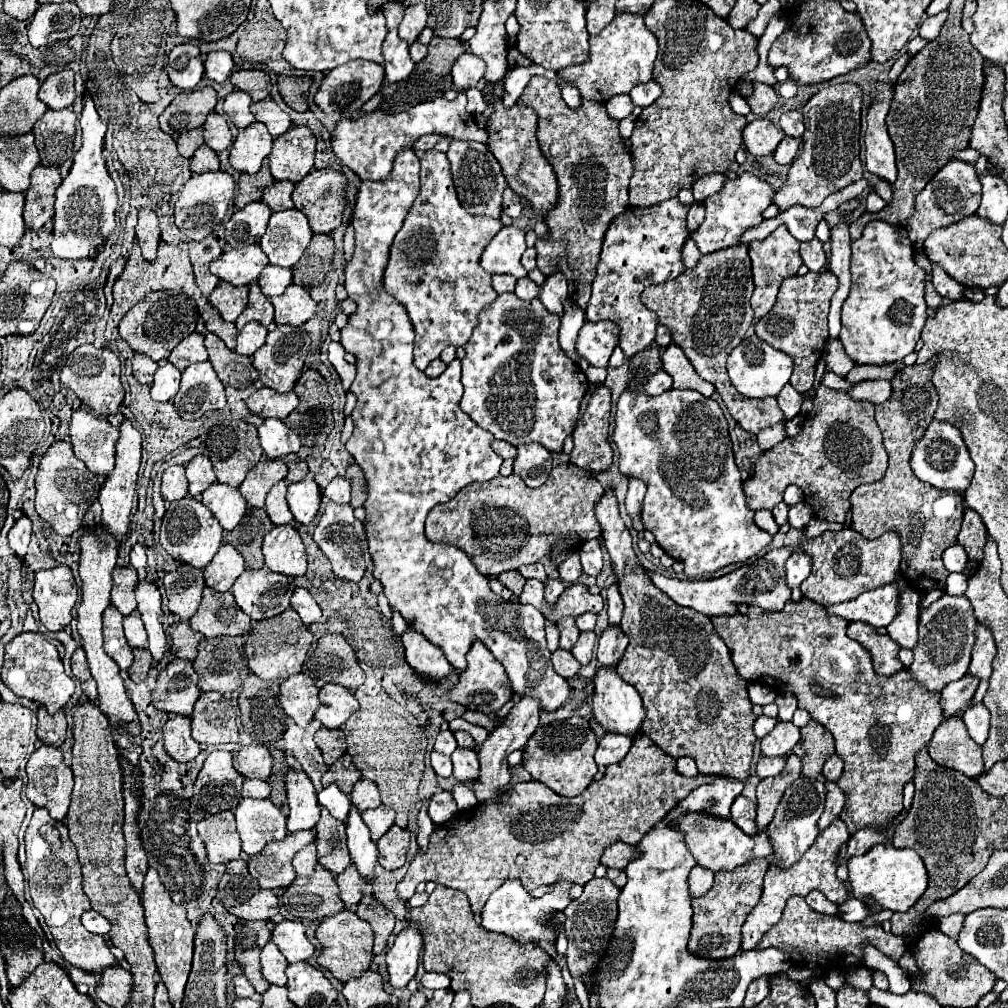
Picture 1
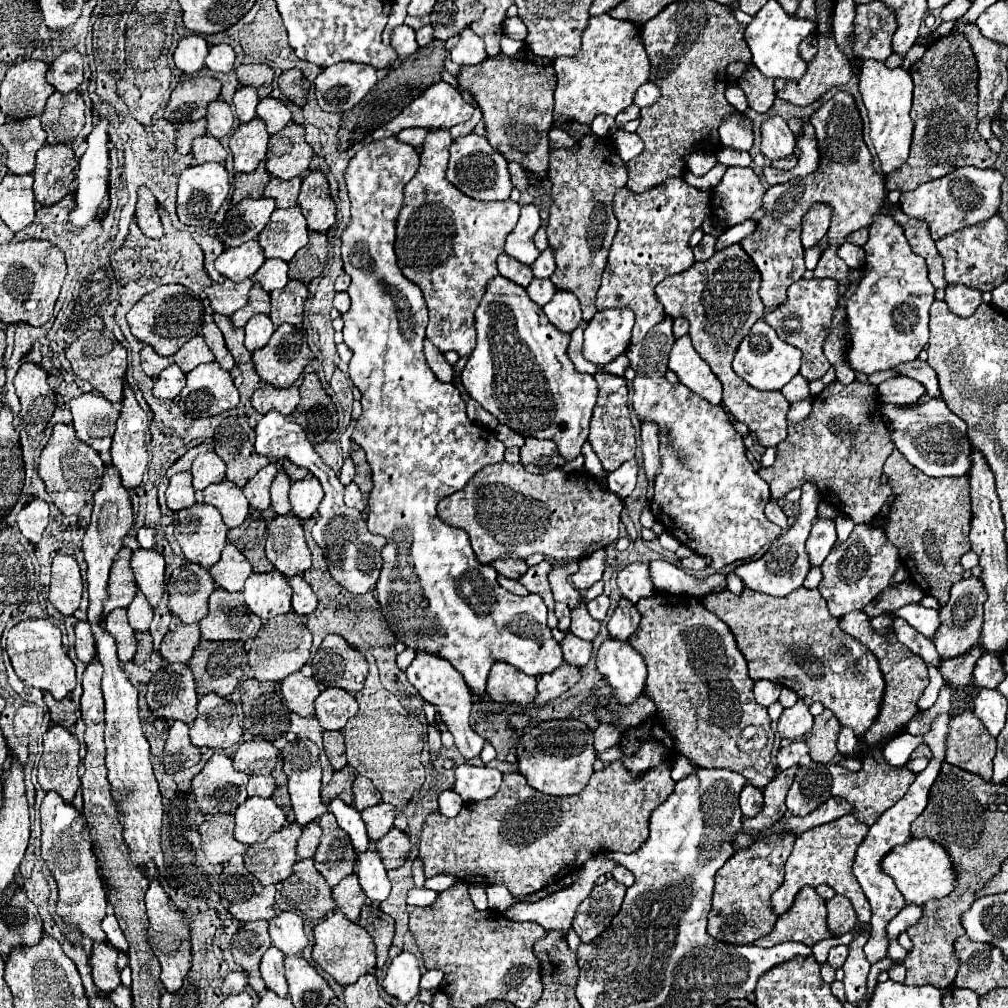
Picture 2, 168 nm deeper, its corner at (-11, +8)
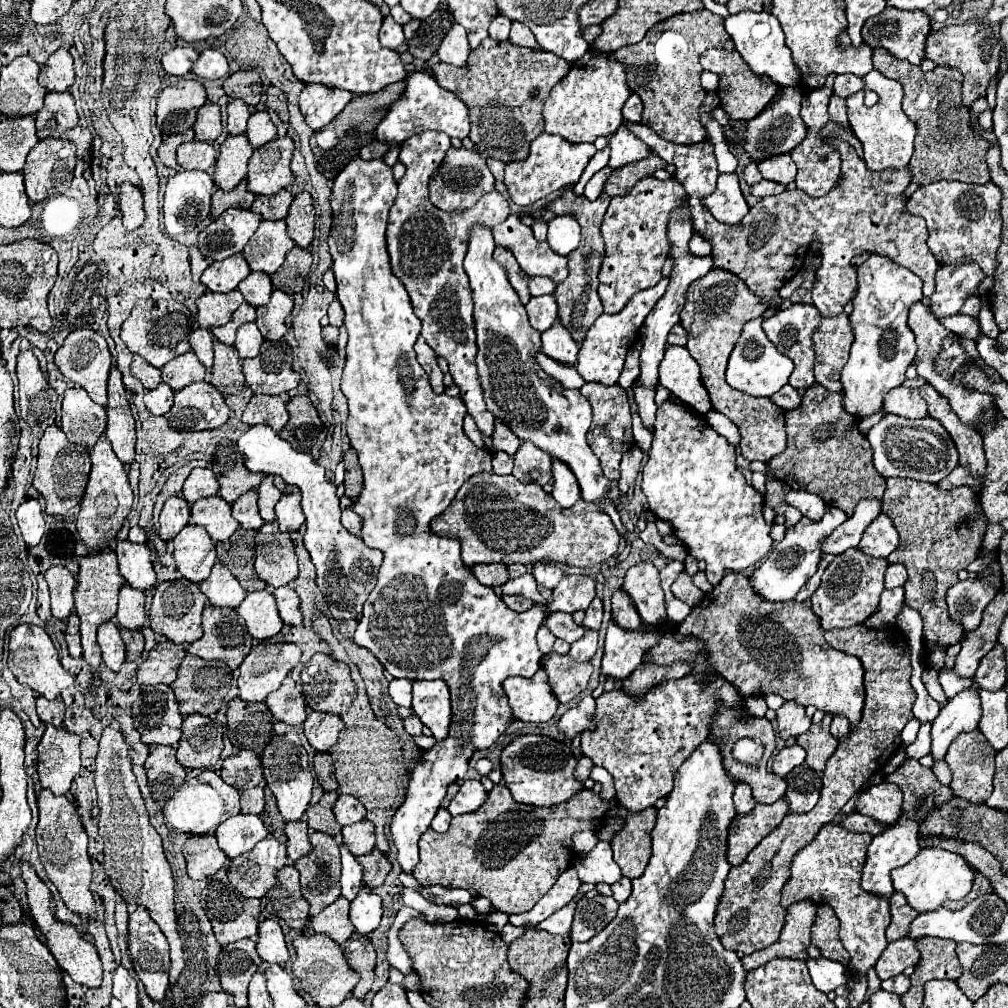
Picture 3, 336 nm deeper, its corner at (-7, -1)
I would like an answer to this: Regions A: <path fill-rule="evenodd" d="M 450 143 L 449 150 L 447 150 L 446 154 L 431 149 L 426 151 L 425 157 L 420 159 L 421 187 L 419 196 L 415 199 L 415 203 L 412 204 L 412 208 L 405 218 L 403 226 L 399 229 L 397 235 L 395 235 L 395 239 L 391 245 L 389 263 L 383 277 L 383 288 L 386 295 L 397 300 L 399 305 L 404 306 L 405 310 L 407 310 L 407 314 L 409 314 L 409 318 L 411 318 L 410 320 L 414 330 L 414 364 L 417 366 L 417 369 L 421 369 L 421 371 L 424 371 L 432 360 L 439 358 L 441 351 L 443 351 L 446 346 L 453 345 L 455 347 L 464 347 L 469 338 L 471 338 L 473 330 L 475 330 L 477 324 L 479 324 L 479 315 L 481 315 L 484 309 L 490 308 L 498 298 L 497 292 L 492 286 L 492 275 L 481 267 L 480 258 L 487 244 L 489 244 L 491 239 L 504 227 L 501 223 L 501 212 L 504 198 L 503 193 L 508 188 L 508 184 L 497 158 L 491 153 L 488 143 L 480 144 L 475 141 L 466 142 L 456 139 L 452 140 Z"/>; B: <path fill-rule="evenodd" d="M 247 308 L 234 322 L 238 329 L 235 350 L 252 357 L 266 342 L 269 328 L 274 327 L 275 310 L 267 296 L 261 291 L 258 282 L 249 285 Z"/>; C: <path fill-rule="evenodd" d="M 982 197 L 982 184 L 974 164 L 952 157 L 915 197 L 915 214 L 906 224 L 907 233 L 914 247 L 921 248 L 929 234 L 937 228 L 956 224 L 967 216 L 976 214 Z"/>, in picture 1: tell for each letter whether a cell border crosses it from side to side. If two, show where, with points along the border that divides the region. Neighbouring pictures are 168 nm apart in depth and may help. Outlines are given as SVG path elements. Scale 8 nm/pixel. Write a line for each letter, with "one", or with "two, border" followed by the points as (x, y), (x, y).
A: two, border (446, 154), (450, 164), (452, 182), (460, 204), (472, 214), (488, 215), (500, 221)
B: two, border (268, 328), (254, 320), (238, 331)
C: one

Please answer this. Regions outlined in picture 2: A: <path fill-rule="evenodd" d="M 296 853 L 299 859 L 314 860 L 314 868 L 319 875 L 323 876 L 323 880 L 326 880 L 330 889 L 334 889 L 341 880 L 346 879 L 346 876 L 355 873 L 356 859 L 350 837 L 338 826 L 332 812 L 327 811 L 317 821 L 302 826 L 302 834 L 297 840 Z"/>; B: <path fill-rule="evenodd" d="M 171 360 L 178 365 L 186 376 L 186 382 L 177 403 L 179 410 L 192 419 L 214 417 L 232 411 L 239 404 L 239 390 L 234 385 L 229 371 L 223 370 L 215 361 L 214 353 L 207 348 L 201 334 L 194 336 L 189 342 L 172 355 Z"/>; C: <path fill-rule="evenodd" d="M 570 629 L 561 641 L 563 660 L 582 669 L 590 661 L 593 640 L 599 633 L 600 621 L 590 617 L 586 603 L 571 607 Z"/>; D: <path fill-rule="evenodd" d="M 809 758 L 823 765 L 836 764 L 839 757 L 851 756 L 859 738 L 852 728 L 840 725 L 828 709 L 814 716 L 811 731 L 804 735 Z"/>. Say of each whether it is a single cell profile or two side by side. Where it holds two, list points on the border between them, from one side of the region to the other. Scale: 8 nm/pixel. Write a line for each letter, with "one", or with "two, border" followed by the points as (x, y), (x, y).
A: two, border (317, 821), (321, 835), (317, 848), (313, 853), (313, 858)
B: two, border (215, 361), (200, 363), (185, 375)
C: two, border (568, 631), (580, 637), (591, 642)
D: two, border (842, 726), (837, 733), (836, 739), (836, 748), (840, 756)

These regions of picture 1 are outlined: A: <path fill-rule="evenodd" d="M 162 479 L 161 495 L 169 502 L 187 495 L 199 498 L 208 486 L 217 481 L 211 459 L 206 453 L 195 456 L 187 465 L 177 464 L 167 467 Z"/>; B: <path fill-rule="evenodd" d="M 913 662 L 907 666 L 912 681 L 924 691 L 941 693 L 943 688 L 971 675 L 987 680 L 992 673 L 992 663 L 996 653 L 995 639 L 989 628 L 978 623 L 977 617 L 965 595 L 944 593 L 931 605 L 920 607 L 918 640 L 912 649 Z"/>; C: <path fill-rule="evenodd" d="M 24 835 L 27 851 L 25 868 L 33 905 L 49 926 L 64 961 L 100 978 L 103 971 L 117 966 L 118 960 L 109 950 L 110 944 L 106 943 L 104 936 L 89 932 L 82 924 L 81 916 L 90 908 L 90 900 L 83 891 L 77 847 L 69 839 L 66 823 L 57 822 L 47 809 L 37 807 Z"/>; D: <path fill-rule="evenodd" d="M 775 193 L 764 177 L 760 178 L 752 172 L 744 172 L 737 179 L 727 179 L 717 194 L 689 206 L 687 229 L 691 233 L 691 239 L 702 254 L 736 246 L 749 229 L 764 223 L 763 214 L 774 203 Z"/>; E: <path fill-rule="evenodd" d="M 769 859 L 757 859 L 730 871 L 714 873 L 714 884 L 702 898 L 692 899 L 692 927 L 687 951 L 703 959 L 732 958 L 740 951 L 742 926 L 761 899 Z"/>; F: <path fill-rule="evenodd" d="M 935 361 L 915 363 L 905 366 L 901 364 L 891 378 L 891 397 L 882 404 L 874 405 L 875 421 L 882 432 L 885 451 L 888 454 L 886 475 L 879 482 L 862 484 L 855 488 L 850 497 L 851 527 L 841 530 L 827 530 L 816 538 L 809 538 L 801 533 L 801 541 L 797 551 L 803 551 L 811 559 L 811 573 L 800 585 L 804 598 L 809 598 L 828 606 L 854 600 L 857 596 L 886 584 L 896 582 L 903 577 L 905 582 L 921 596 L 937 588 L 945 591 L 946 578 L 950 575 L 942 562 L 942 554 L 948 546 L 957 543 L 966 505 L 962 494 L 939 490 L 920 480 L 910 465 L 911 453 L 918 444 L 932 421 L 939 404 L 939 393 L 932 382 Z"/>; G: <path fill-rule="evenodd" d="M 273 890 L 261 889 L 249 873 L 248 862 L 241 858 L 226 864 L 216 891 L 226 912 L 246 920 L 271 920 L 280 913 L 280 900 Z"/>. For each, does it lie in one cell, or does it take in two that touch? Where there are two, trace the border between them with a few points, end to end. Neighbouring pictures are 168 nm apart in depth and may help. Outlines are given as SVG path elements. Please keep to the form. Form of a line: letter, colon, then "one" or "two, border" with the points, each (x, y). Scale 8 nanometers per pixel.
A: two, border (185, 465), (187, 480), (188, 494)
B: two, border (978, 623), (974, 629), (975, 638), (967, 668), (968, 674)
C: one
D: two, border (702, 201), (705, 214), (702, 221), (691, 234)
E: one
F: two, border (850, 528), (868, 538), (894, 529), (901, 540), (900, 576)
G: one

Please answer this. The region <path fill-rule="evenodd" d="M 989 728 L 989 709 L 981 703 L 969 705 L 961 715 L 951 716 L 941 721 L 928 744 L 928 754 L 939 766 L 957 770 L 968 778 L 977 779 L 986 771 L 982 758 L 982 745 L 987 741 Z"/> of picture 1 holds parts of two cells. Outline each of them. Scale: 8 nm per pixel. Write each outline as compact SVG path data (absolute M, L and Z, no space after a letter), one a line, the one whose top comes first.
M983 704L969 705L961 714L965 727L976 744L983 745L987 741L990 728L989 709Z
M961 715L941 721L928 744L928 754L939 766L962 772L968 778L977 779L986 771L982 745L973 741Z

